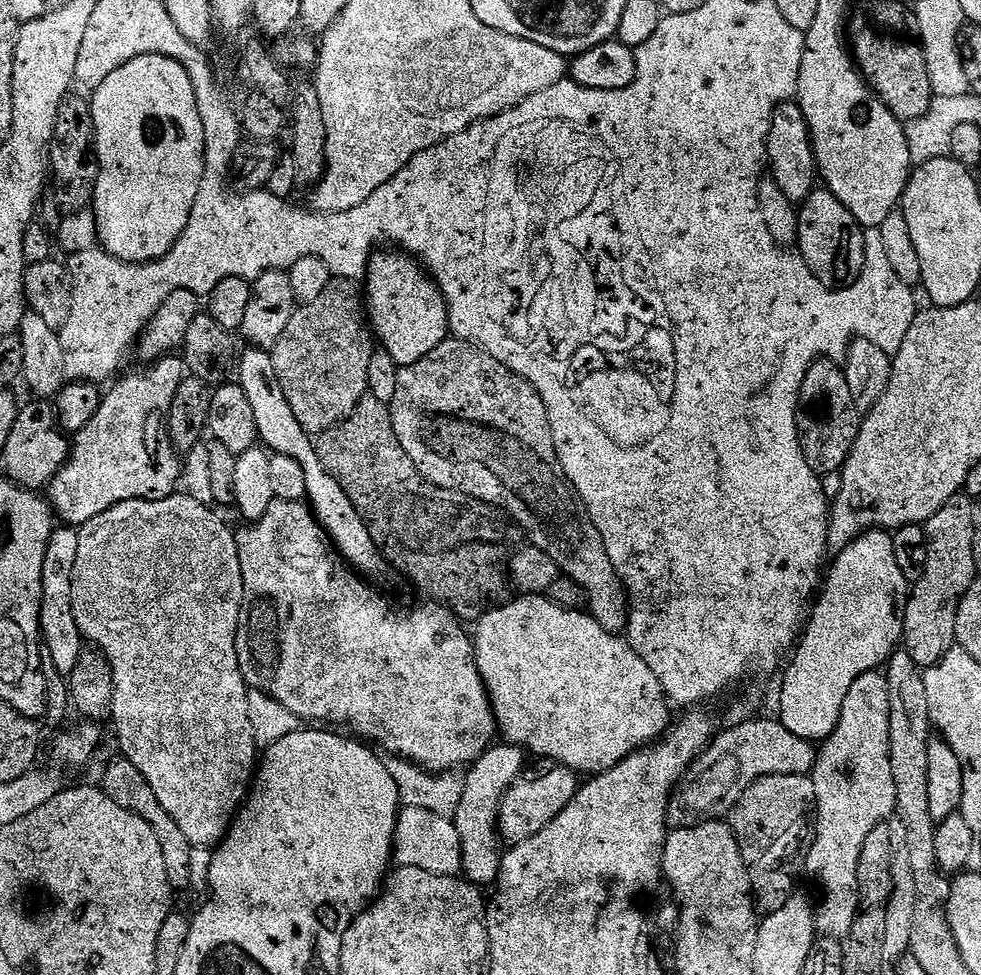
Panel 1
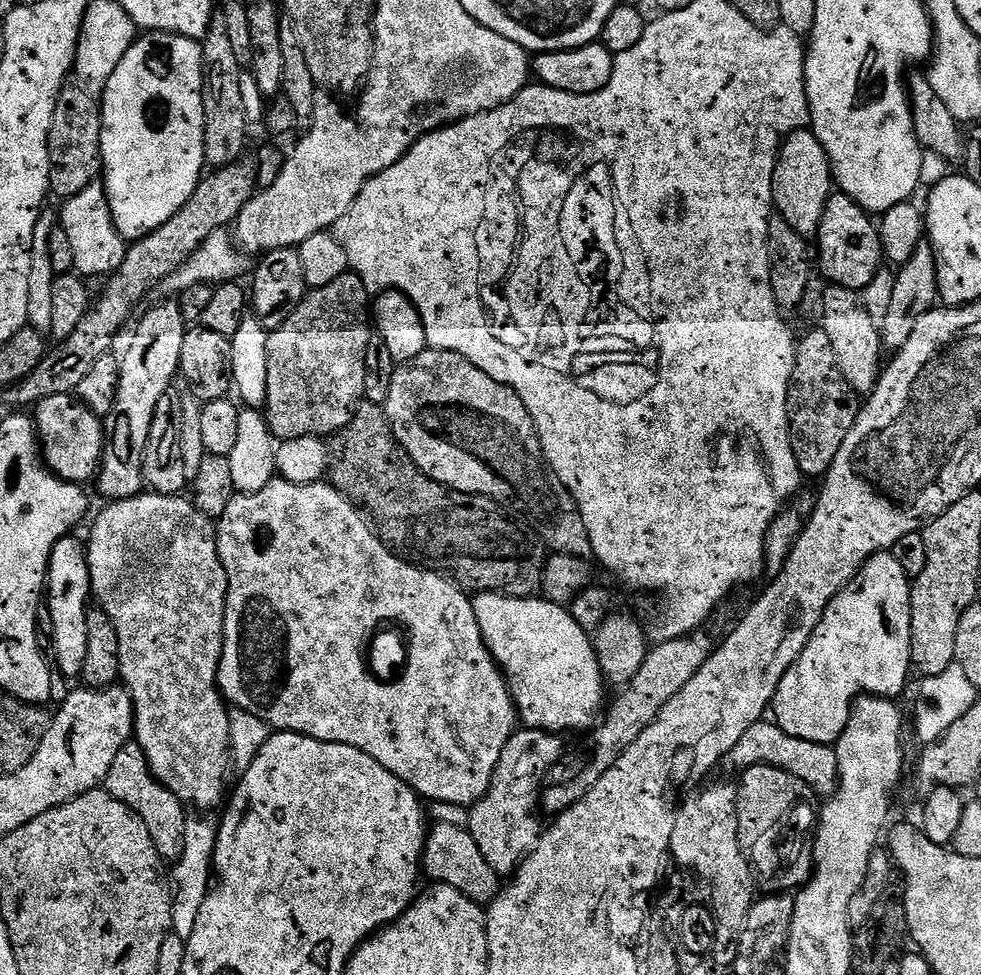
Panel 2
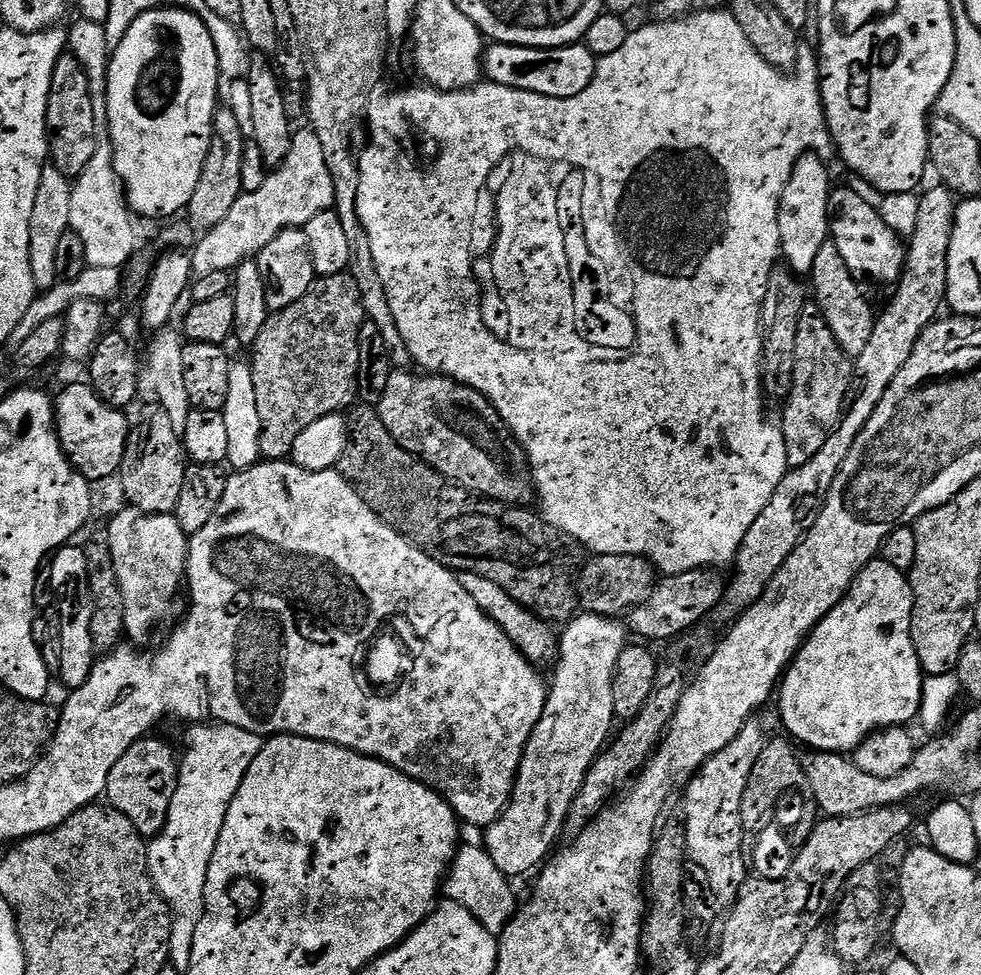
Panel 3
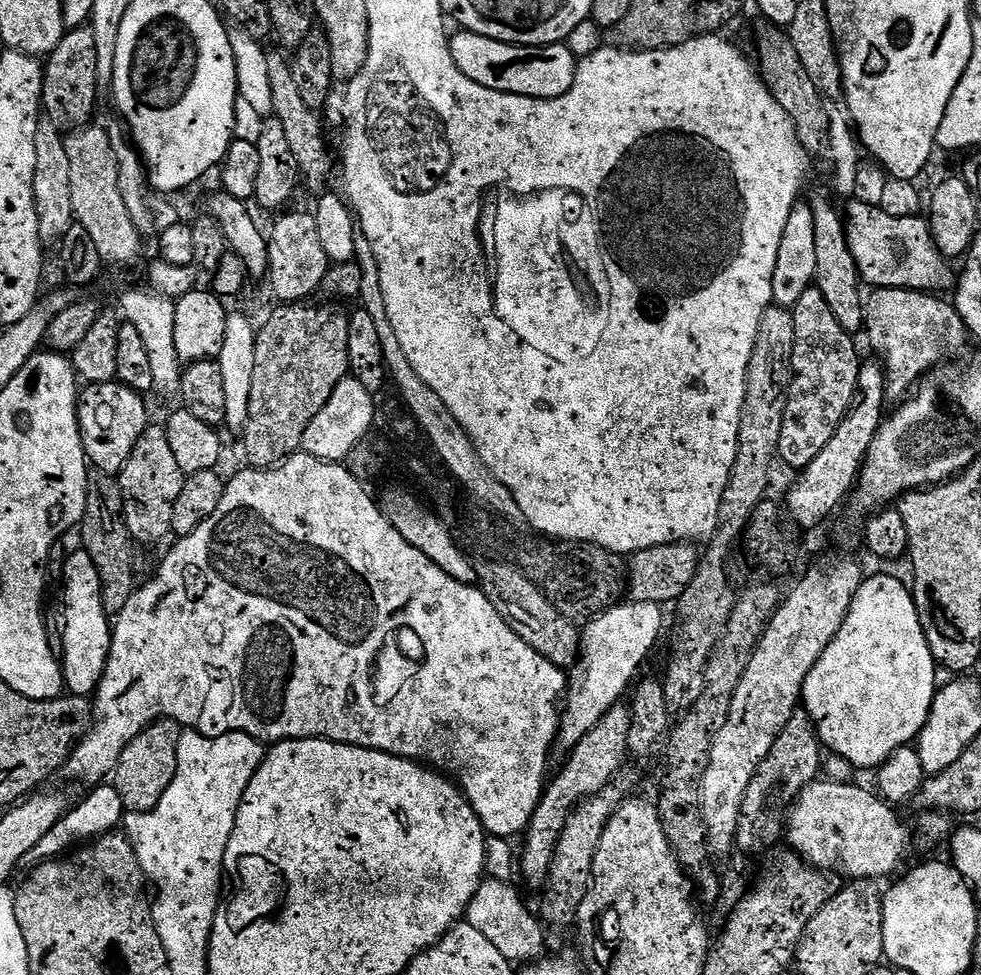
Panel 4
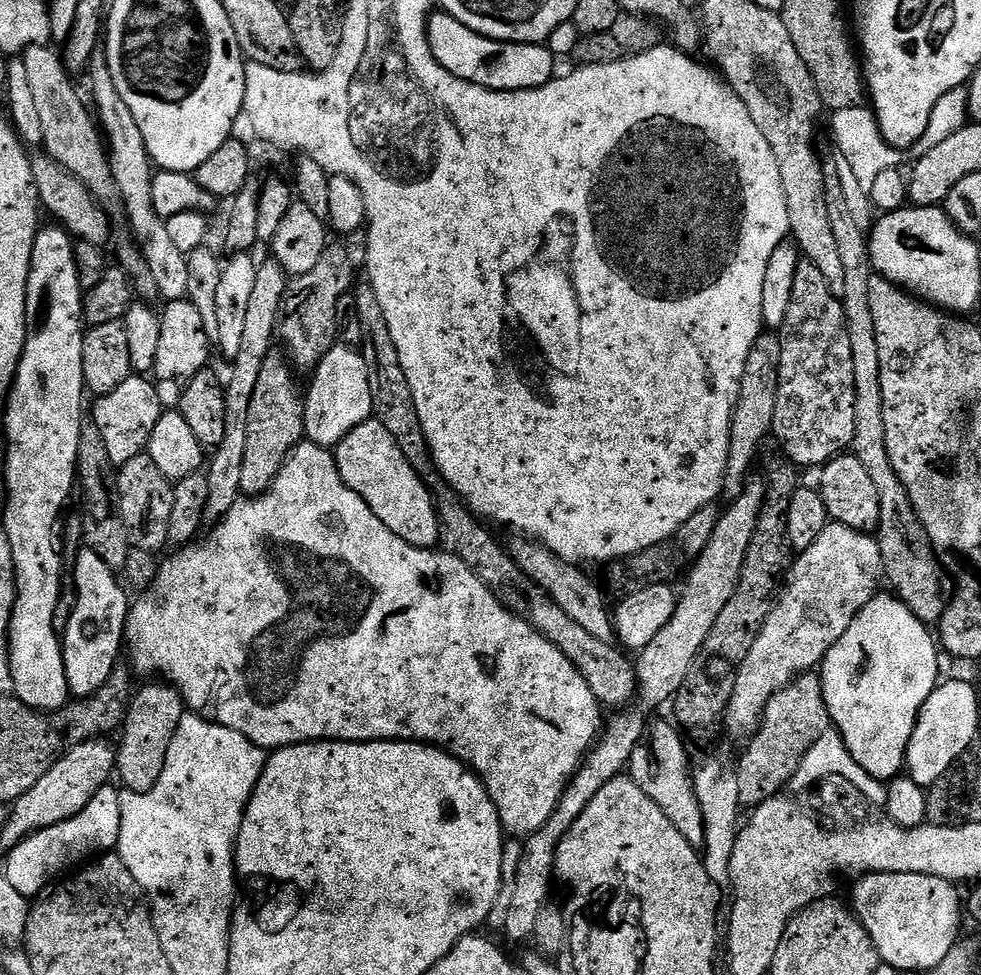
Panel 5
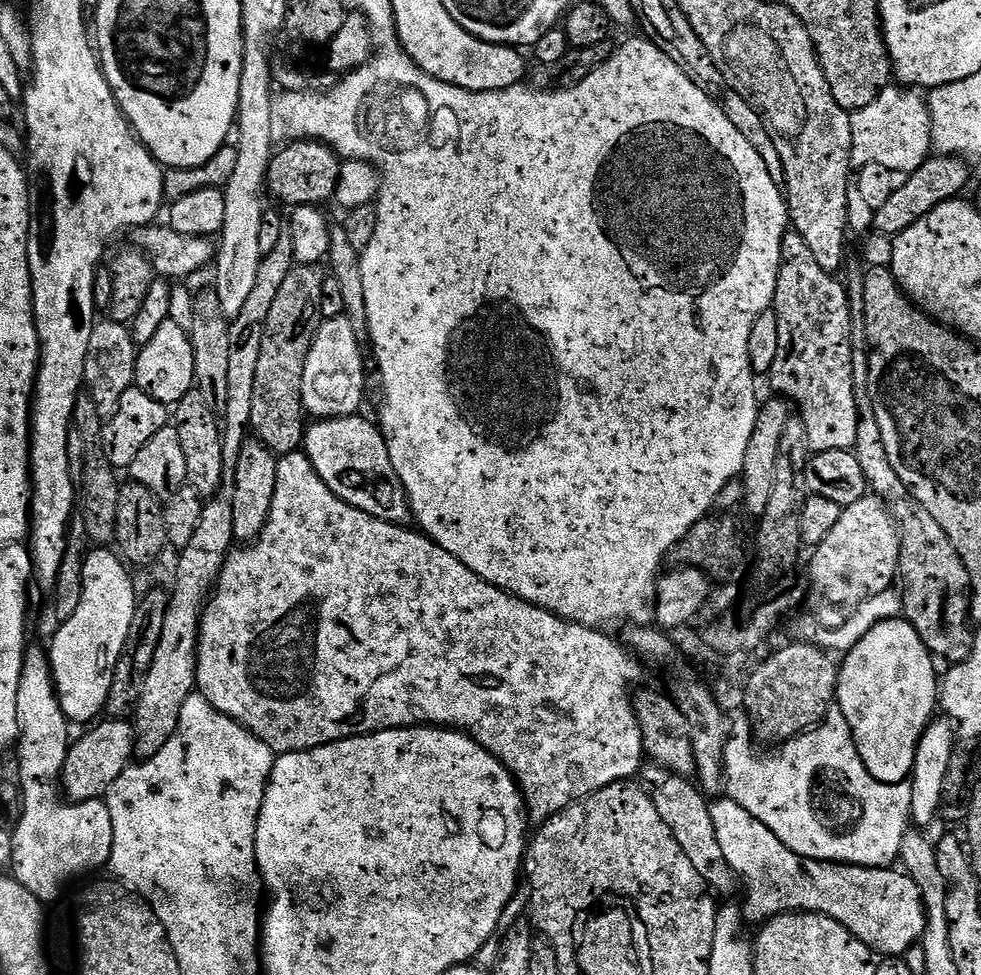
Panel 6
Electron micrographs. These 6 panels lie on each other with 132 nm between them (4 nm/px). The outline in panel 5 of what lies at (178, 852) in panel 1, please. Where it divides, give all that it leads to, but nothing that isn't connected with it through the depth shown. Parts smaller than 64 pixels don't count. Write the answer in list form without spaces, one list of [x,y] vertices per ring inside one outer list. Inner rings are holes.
[[[167,682],[145,684],[148,685],[133,695],[128,706],[128,716],[124,719],[124,727],[118,736],[120,744],[116,748],[115,775],[118,780],[120,776],[123,787],[130,792],[149,792],[156,785],[166,766],[166,754],[170,742],[174,742],[178,722],[186,715],[186,705],[179,690]]]

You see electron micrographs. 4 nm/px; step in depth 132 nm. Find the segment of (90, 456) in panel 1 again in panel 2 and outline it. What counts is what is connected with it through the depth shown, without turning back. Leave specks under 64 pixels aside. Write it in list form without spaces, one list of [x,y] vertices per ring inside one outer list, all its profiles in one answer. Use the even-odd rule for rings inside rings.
[[[179,303],[160,304],[152,308],[140,320],[136,328],[136,337],[128,344],[124,356],[119,357],[120,381],[118,382],[118,398],[114,402],[114,410],[103,421],[104,425],[104,456],[100,460],[98,481],[100,492],[105,496],[105,501],[129,500],[131,496],[139,496],[146,488],[146,460],[144,455],[149,455],[150,441],[153,439],[152,423],[156,420],[156,411],[168,392],[168,387],[178,380],[180,359],[182,358],[182,342],[186,331],[186,321]]]

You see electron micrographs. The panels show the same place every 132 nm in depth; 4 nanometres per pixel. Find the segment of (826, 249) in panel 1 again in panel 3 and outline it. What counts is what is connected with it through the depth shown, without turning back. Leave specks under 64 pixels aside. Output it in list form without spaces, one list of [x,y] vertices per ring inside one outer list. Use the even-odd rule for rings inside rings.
[[[833,187],[832,197],[828,203],[828,230],[830,242],[838,246],[850,274],[868,284],[895,285],[904,269],[906,255],[905,241],[886,222],[882,222],[879,207],[871,204],[864,196],[859,196],[852,188]]]

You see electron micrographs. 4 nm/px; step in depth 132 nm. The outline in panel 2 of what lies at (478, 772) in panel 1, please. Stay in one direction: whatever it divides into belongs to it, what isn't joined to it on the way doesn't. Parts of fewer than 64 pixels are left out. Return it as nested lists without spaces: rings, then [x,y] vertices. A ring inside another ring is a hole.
[[[513,732],[502,750],[502,758],[498,758],[498,766],[494,770],[492,785],[489,786],[487,794],[468,808],[468,832],[482,850],[482,857],[486,858],[486,862],[501,878],[511,877],[536,849],[541,838],[541,813],[538,809],[542,804],[542,785],[552,767],[565,759],[566,751],[564,752],[564,744],[560,740],[563,739],[551,732]]]

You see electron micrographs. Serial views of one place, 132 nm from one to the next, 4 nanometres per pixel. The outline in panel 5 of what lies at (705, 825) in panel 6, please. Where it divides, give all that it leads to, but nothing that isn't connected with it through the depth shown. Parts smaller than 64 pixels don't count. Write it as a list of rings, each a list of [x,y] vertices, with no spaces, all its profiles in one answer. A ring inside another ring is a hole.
[[[660,720],[656,725],[651,725],[647,733],[646,742],[641,743],[636,749],[626,769],[627,775],[639,786],[642,794],[674,822],[674,830],[686,838],[692,847],[700,850],[704,846],[704,818],[698,806],[696,787],[692,784],[690,763],[688,764],[688,748],[684,745],[681,729],[675,723]]]

